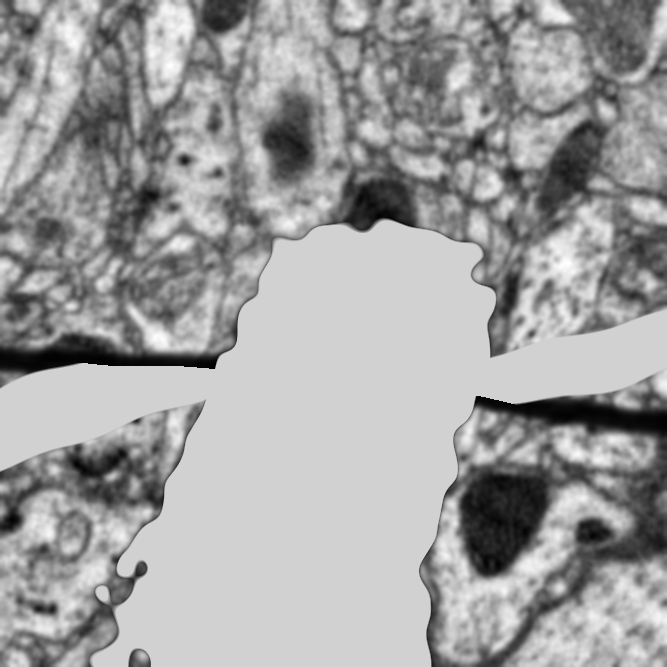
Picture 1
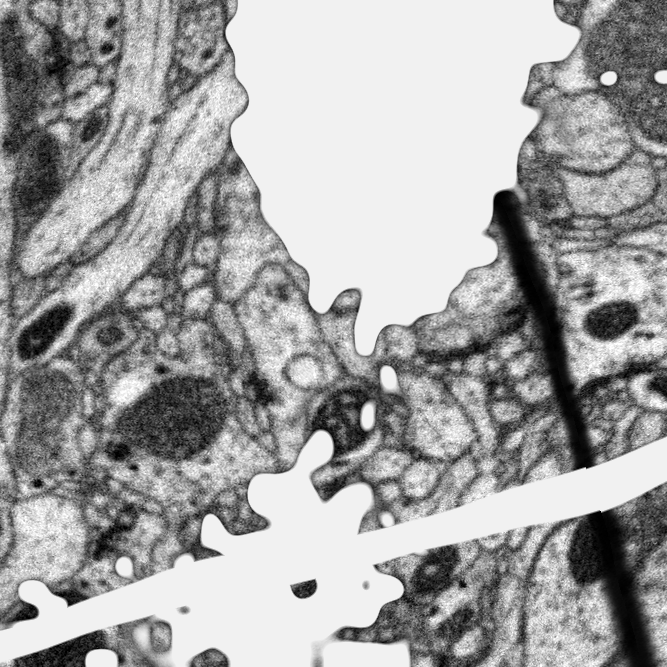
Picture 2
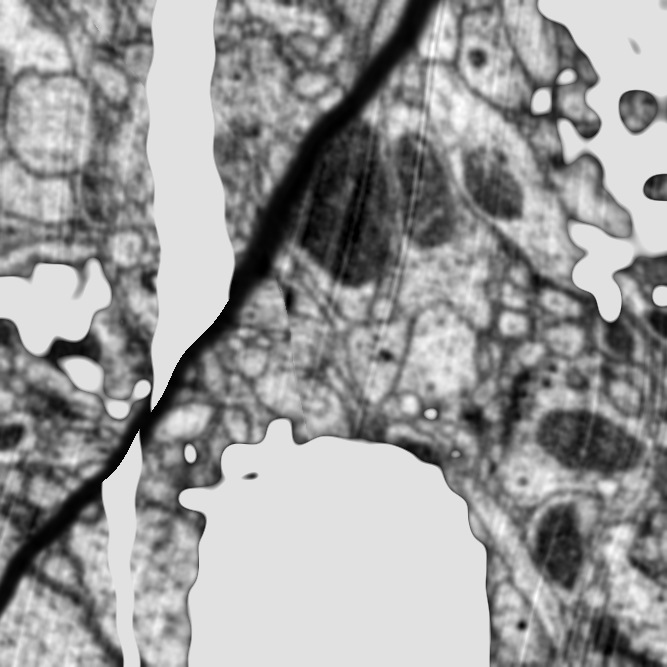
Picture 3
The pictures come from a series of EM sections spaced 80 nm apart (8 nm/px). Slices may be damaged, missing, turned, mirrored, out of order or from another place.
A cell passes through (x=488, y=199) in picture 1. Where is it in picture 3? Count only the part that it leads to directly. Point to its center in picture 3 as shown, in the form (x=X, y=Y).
(x=124, y=250)

